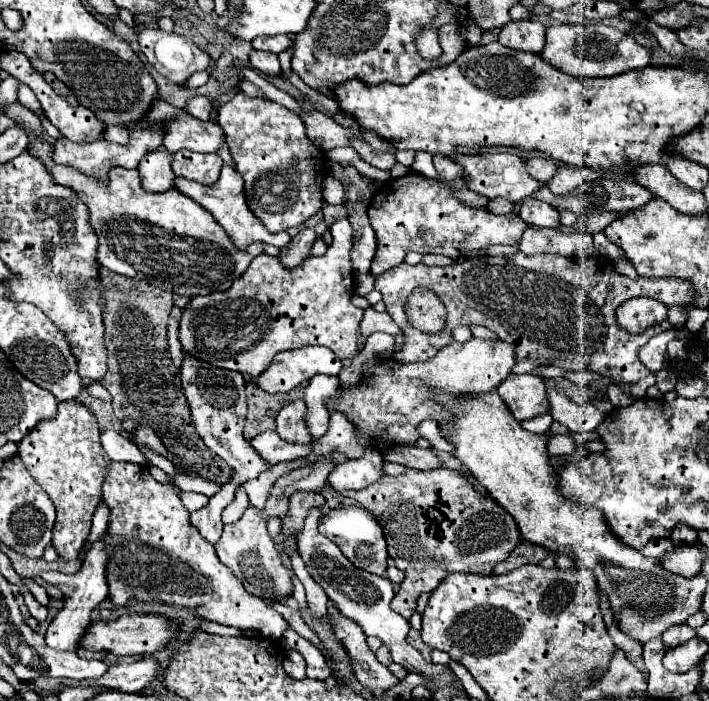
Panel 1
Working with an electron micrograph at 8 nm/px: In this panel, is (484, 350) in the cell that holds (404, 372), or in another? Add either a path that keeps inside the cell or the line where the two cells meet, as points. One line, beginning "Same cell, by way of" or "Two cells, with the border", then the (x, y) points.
Same cell, by way of (448, 374)

